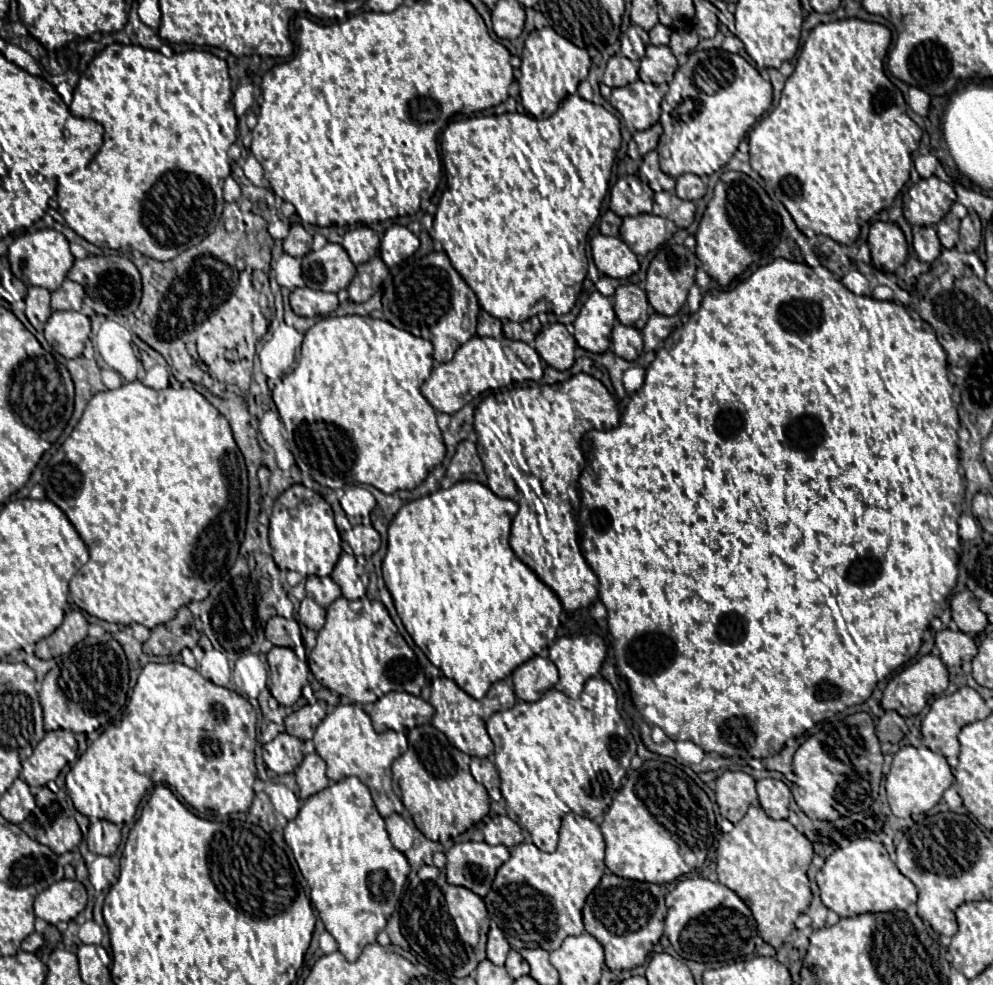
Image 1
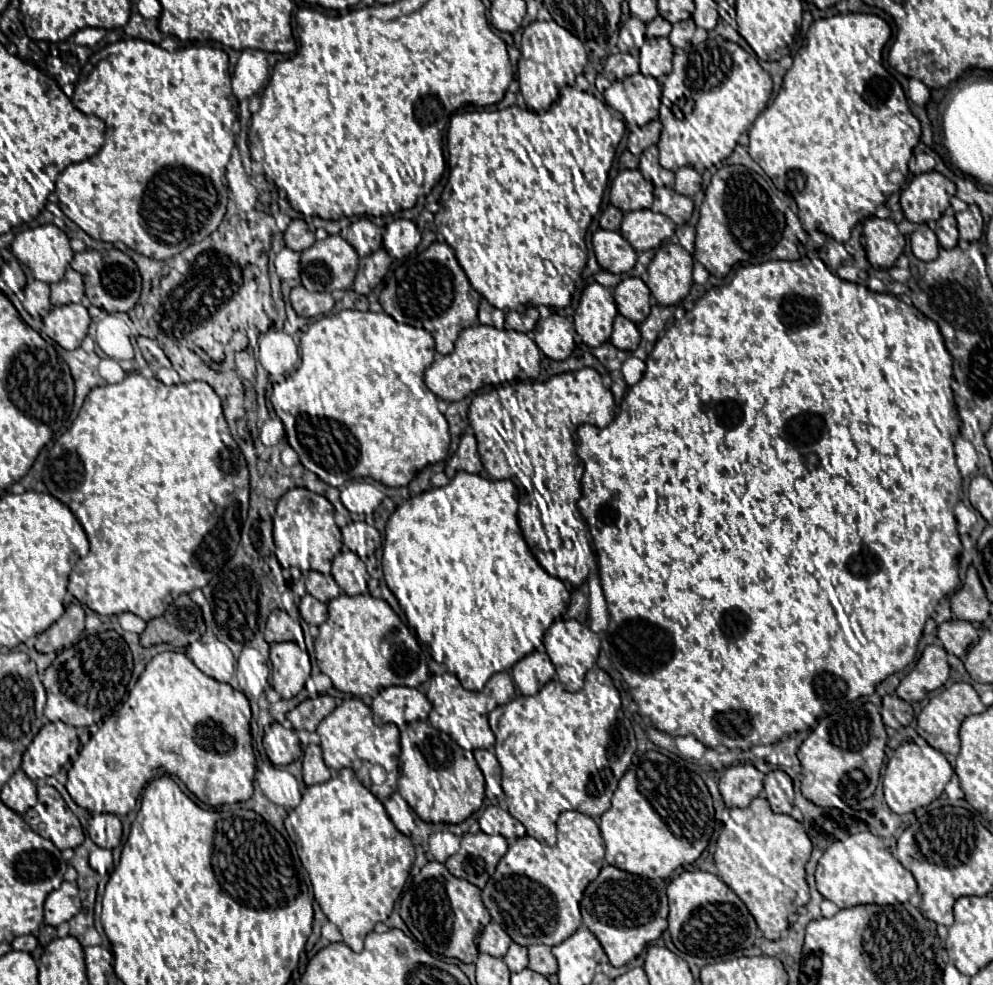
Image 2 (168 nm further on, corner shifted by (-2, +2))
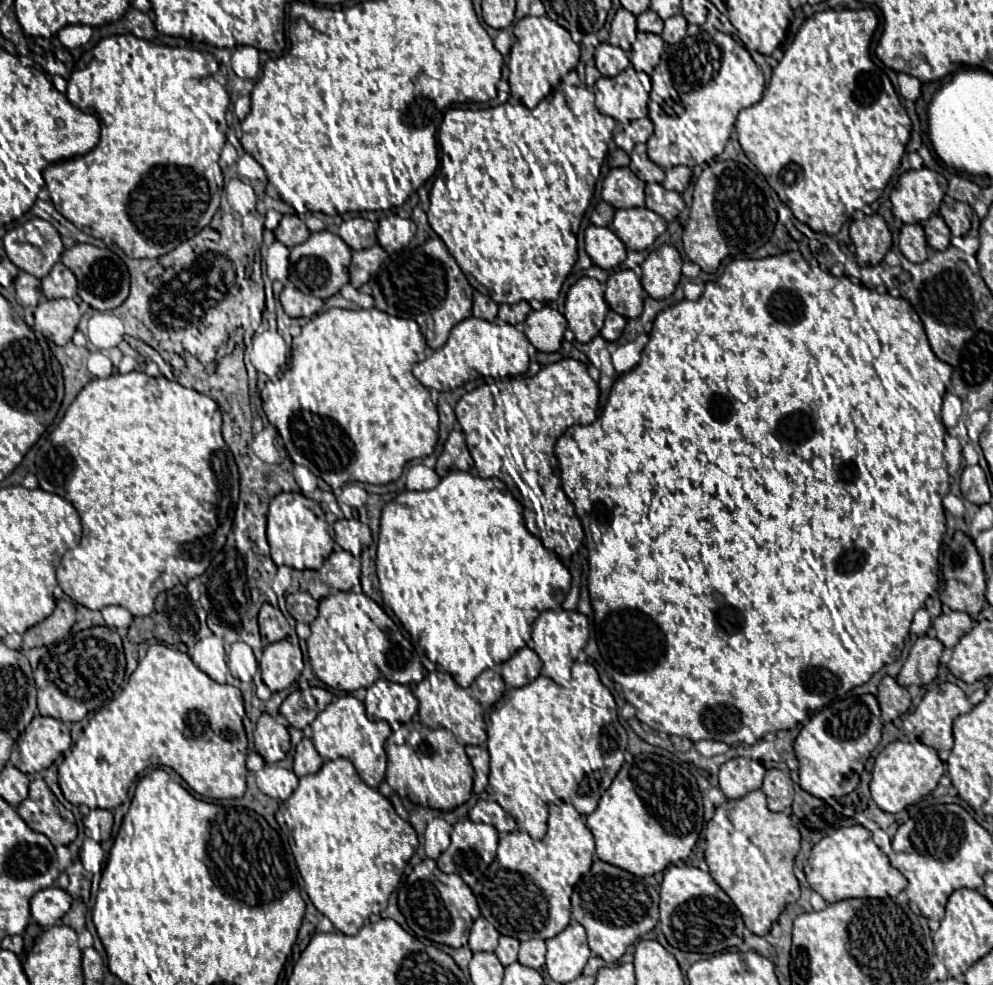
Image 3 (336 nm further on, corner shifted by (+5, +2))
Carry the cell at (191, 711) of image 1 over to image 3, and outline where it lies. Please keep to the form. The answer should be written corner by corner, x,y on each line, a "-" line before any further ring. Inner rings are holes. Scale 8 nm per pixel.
151,644
119,698
109,700
101,710
95,711
83,730
83,738
79,738
65,754
59,764
61,792
75,806
87,804
89,808
113,810
127,800
129,786
141,772
163,764
173,768
197,794
205,798
239,798
246,790
247,776
244,716
244,701
239,688
217,684
181,650

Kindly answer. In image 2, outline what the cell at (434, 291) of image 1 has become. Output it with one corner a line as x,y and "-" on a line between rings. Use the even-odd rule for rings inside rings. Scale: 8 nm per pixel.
434,242
420,254
404,260
394,260
386,274
386,286
380,296
382,308
396,322
420,326
428,330
440,354
450,354
464,328
478,324
480,294
470,286
464,270
460,268
454,250
446,242

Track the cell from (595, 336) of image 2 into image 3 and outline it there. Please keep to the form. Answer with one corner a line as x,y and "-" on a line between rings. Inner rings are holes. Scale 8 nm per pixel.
583,276
569,288
565,318
569,318
569,330
577,342
589,342
601,332
607,310
603,286
595,278

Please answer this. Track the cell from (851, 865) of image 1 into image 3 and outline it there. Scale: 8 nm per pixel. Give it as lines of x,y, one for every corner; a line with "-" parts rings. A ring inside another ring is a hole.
859,824
823,836
811,848
811,856
805,862
805,876
809,886
827,902
847,898
895,898
907,886
907,878
889,864
889,858
871,840
871,832

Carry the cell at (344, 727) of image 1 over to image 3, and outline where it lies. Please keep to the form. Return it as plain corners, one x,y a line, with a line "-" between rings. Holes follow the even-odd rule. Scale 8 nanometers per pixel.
351,694
339,696
313,720
311,728
313,728
313,744
323,760
335,760
343,756
353,762
357,774
367,786
377,788
381,784
381,780
385,778
385,766
387,766
387,754
383,746
391,734
391,726
383,720
371,722
365,714
363,702
359,702

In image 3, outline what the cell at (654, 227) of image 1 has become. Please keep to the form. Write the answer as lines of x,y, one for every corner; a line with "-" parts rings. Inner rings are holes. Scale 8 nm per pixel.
627,208
615,212
611,228
619,234
627,250
641,252
667,230
667,222
649,208

